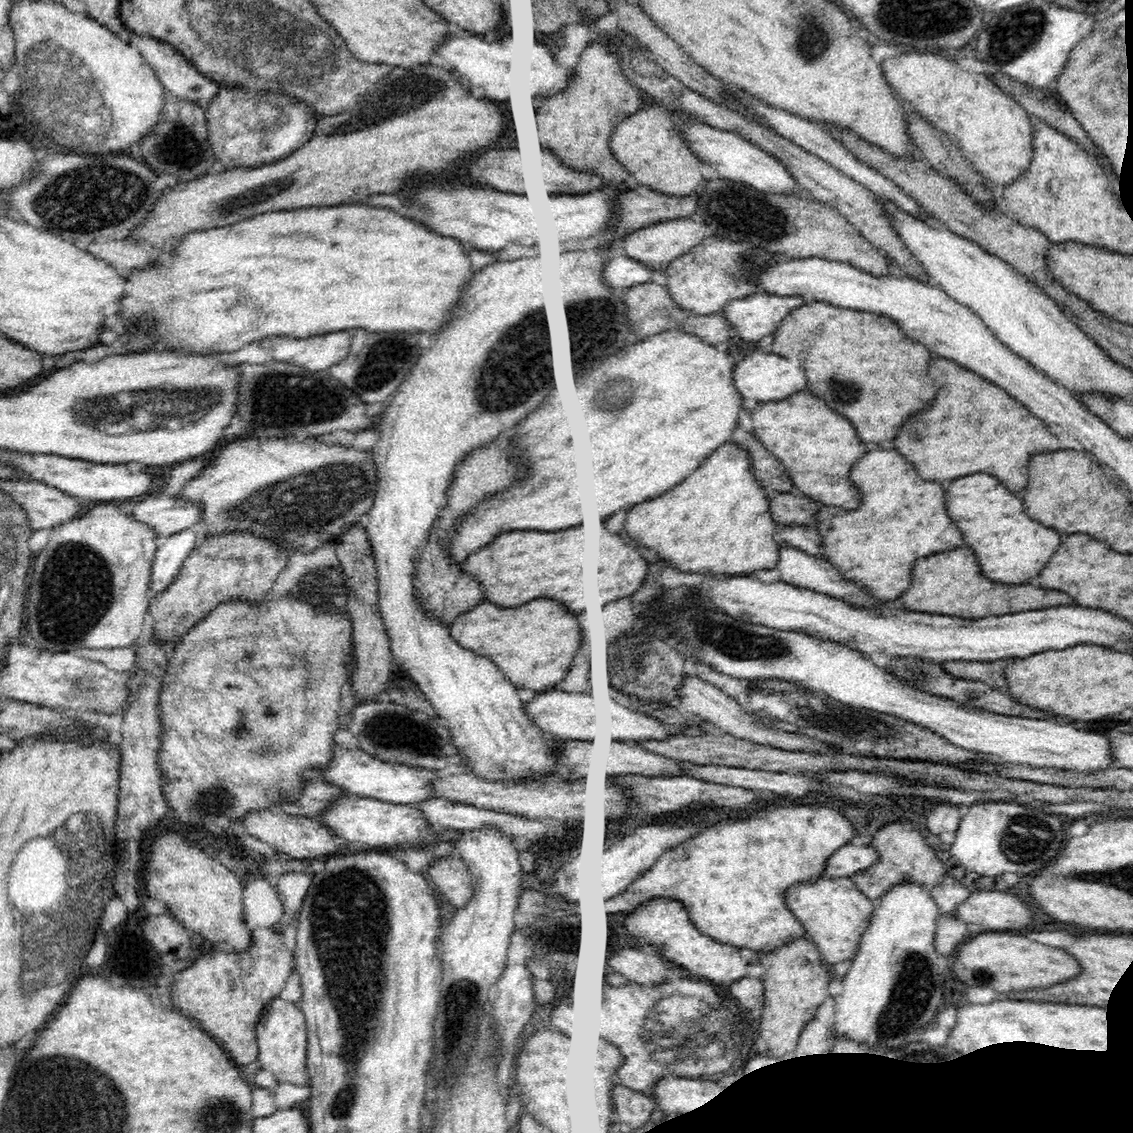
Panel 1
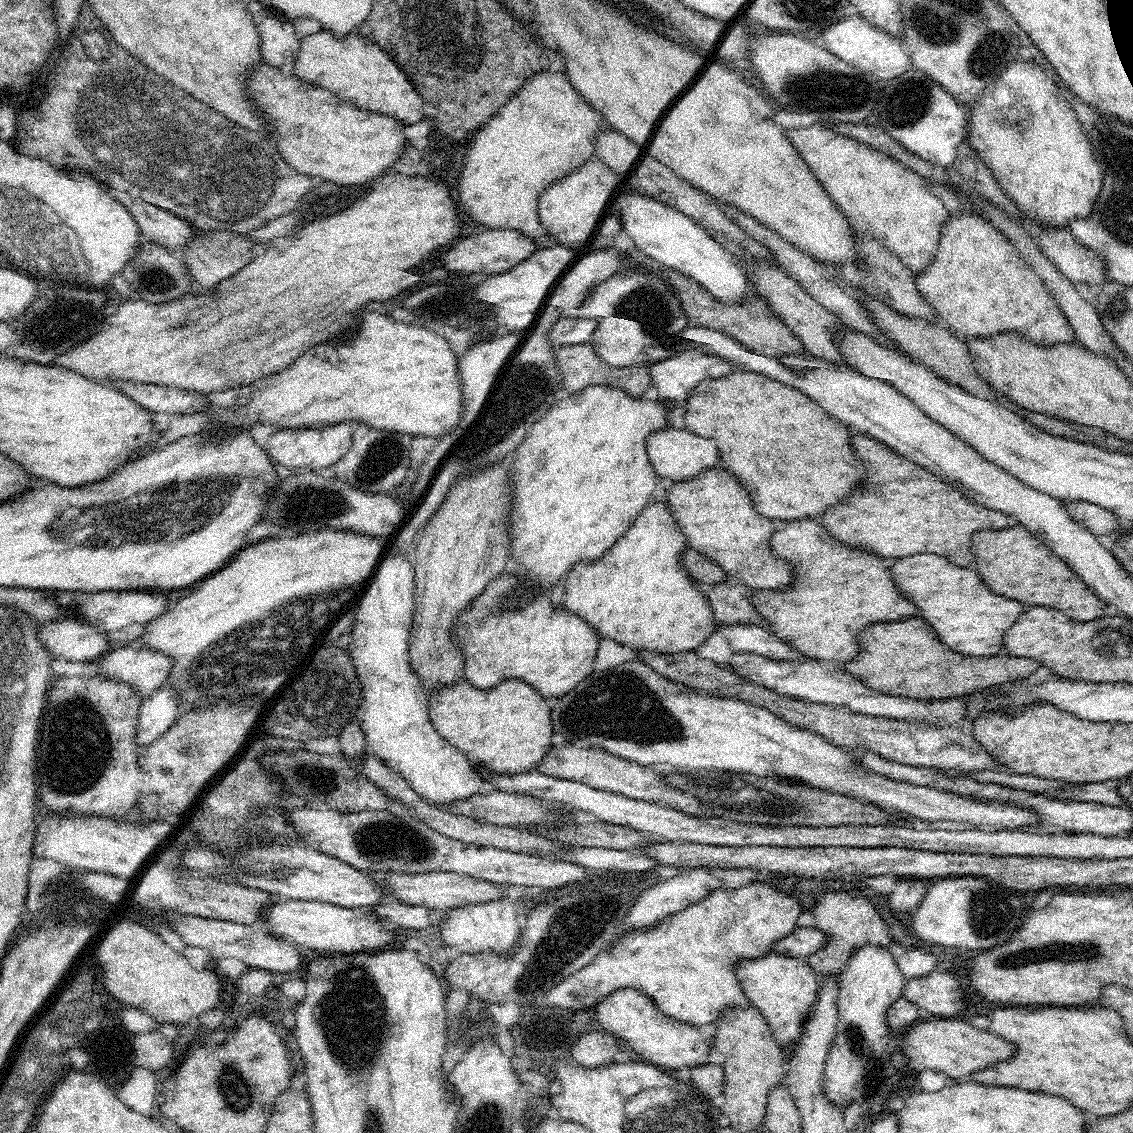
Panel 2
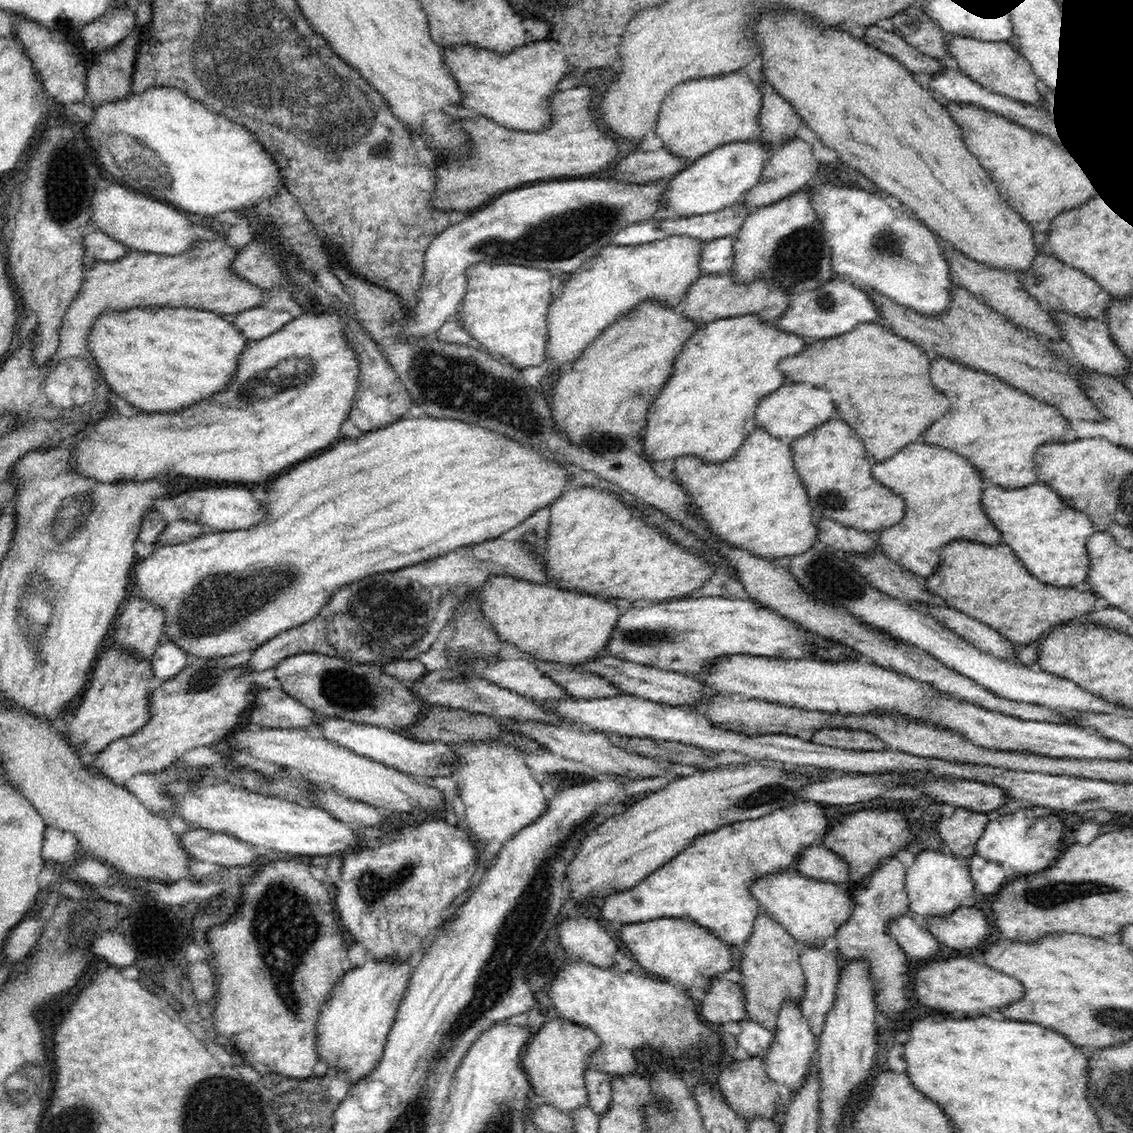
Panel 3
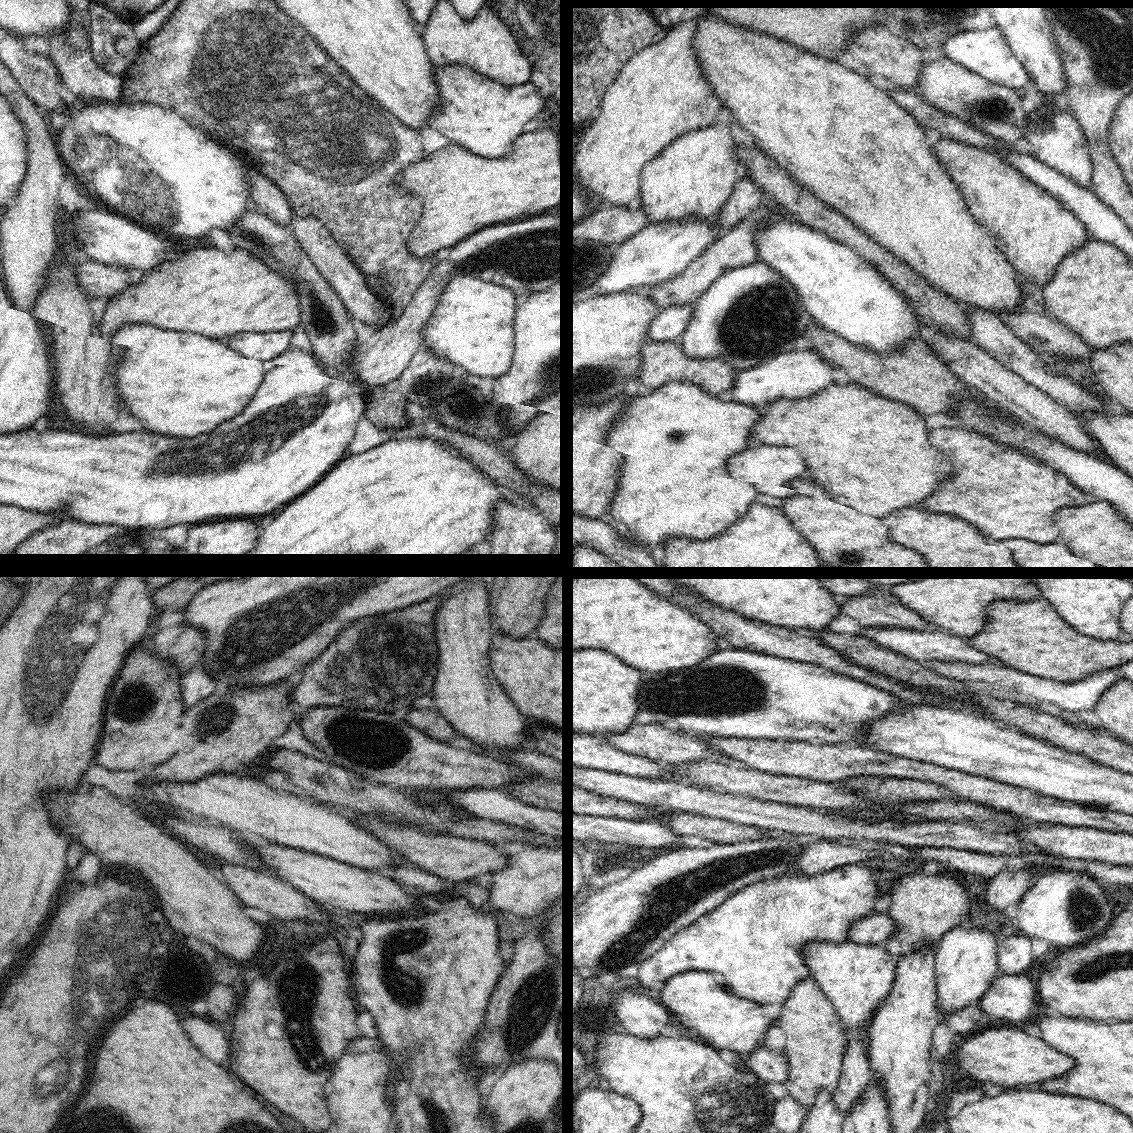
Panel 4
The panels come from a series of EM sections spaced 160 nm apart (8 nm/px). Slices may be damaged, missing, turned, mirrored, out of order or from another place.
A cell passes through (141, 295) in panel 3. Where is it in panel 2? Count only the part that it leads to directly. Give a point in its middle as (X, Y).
(343, 238)

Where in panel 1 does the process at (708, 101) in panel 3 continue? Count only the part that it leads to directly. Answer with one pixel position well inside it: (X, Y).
(648, 147)

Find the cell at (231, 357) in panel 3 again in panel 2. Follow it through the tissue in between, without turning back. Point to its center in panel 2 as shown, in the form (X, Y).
(62, 426)

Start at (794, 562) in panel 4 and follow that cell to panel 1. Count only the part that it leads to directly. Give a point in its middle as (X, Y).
(718, 520)

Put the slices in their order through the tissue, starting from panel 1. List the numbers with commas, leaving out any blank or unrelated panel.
1, 2, 4, 3

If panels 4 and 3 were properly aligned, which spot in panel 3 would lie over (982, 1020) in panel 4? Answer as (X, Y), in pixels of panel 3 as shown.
(958, 953)

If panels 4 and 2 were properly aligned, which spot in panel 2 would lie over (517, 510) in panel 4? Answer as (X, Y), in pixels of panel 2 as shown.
(454, 560)

